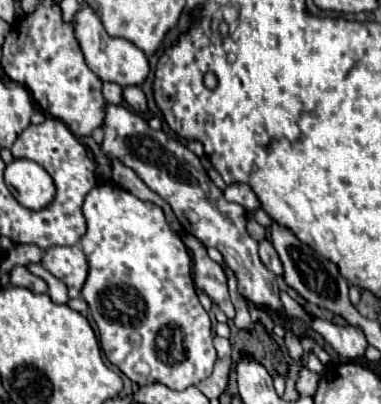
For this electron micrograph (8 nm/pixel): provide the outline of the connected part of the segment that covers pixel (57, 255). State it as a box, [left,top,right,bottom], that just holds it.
[41,246,87,298]

